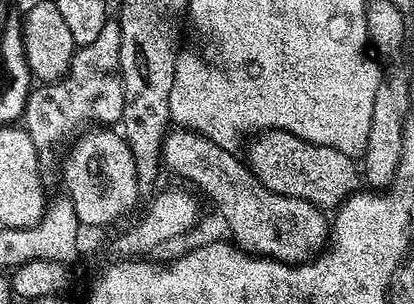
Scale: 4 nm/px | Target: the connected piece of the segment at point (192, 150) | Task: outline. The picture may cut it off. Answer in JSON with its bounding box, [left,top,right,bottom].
[161,127,331,265]

